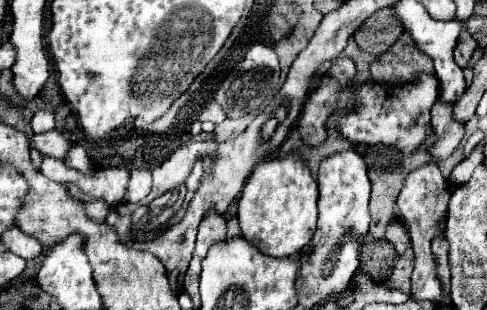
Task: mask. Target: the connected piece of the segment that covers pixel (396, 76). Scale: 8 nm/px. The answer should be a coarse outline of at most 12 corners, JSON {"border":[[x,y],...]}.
{"border":[[403,33],[369,69],[405,83],[433,73],[433,61]]}

